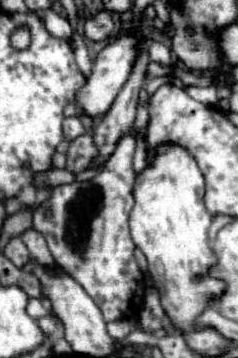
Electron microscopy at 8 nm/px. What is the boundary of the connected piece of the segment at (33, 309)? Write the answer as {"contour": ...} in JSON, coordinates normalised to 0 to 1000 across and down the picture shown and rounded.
{"contour":[[[122,832],[109,869],[143,891],[168,891],[172,885],[223,877],[214,866],[197,866],[181,855],[172,838],[151,832]]]}

